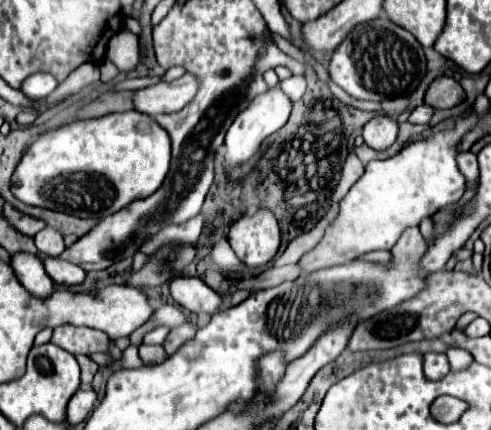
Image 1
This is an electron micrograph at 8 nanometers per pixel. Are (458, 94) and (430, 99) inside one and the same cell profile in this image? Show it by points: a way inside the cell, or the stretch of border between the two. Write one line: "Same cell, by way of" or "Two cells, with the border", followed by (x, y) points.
Same cell, by way of (444, 94)

